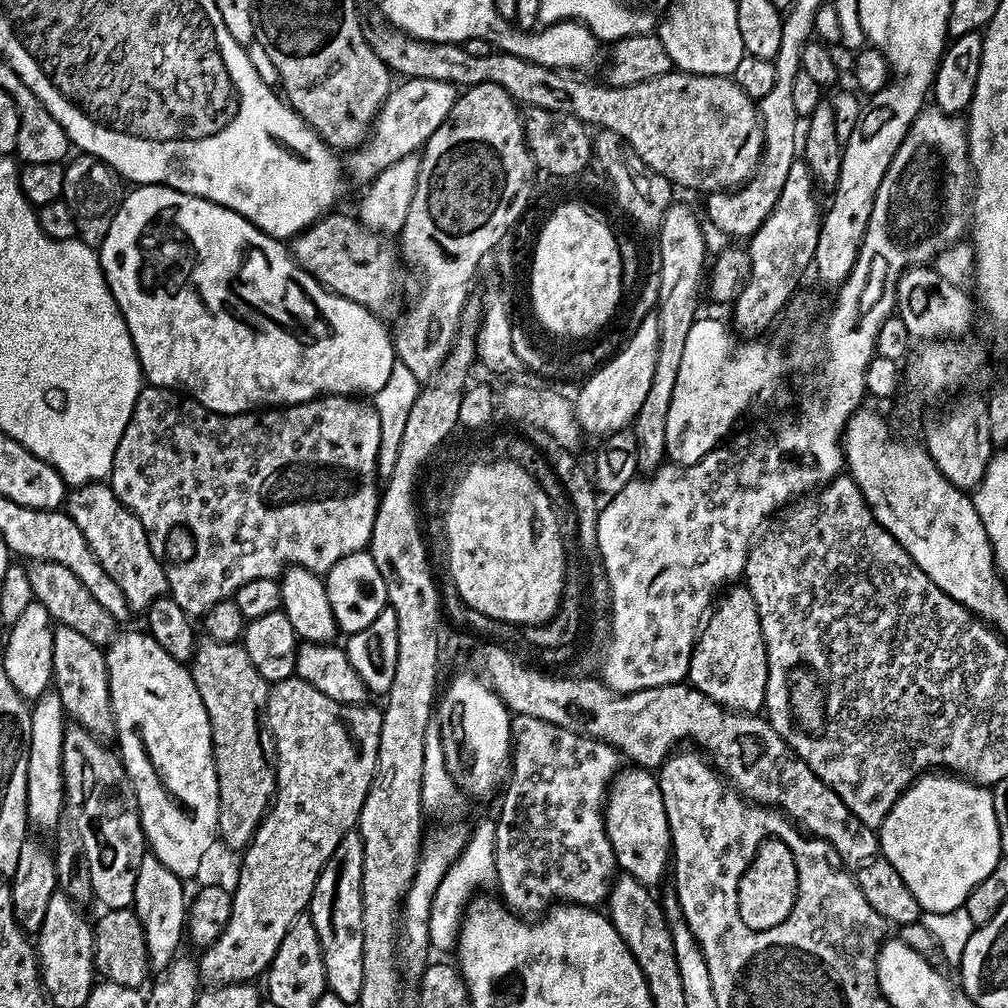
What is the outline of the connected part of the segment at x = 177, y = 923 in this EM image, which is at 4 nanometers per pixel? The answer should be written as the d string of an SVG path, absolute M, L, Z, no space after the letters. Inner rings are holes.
M144 855L136 871L132 908L138 922L142 924L142 934L146 938L148 963L153 969L167 969L168 963L181 951L180 939L182 941L185 939L188 915L184 888L186 888L185 881L180 880L170 870L166 870L166 866L162 866L162 862L158 862L156 856Z

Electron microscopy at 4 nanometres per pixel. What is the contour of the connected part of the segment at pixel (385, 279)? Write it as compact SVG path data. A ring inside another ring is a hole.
M336 215L322 216L293 236L290 255L296 265L306 270L306 274L314 277L323 288L350 302L358 302L358 306L366 310L385 314L396 304L396 279L401 268L397 249L393 245L391 248L380 232L364 228L355 215Z

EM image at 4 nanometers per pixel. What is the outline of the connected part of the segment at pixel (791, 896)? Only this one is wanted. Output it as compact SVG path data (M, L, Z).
M766 830L758 844L754 846L750 858L746 860L744 868L740 870L740 882L738 882L738 892L734 894L734 910L736 910L736 916L738 916L738 922L744 924L744 928L768 928L768 926L774 926L778 924L782 918L794 914L796 910L796 904L800 900L800 868L798 868L798 860L796 860L796 854L794 854L794 848L784 840L784 836L776 830Z

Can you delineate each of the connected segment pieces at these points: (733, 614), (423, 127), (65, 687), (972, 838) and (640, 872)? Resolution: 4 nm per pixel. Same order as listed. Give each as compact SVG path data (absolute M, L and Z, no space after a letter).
M729 587L715 601L696 637L696 645L692 647L686 680L723 708L753 714L763 709L768 681L768 656L764 652L758 606L748 587Z
M405 79L390 91L379 114L373 121L368 139L359 148L347 153L344 168L349 177L368 184L384 168L398 162L406 155L419 151L430 135L449 116L456 101L458 90L455 85L436 79Z
M56 624L52 629L54 638L54 662L52 678L54 690L62 698L62 706L69 717L72 716L77 725L85 728L91 736L112 738L116 735L116 723L110 702L110 678L106 670L105 649L99 644L90 642L78 630L70 630L70 626Z
M929 770L917 776L880 823L878 835L885 858L898 874L902 874L902 882L906 882L910 894L914 894L924 912L949 912L963 908L970 890L978 886L978 882L982 882L982 878L986 878L1002 858L992 792L947 770Z
M628 766L617 771L604 801L604 830L616 855L616 867L641 884L655 886L670 868L672 835L668 829L666 806L662 802L659 779L651 771Z

